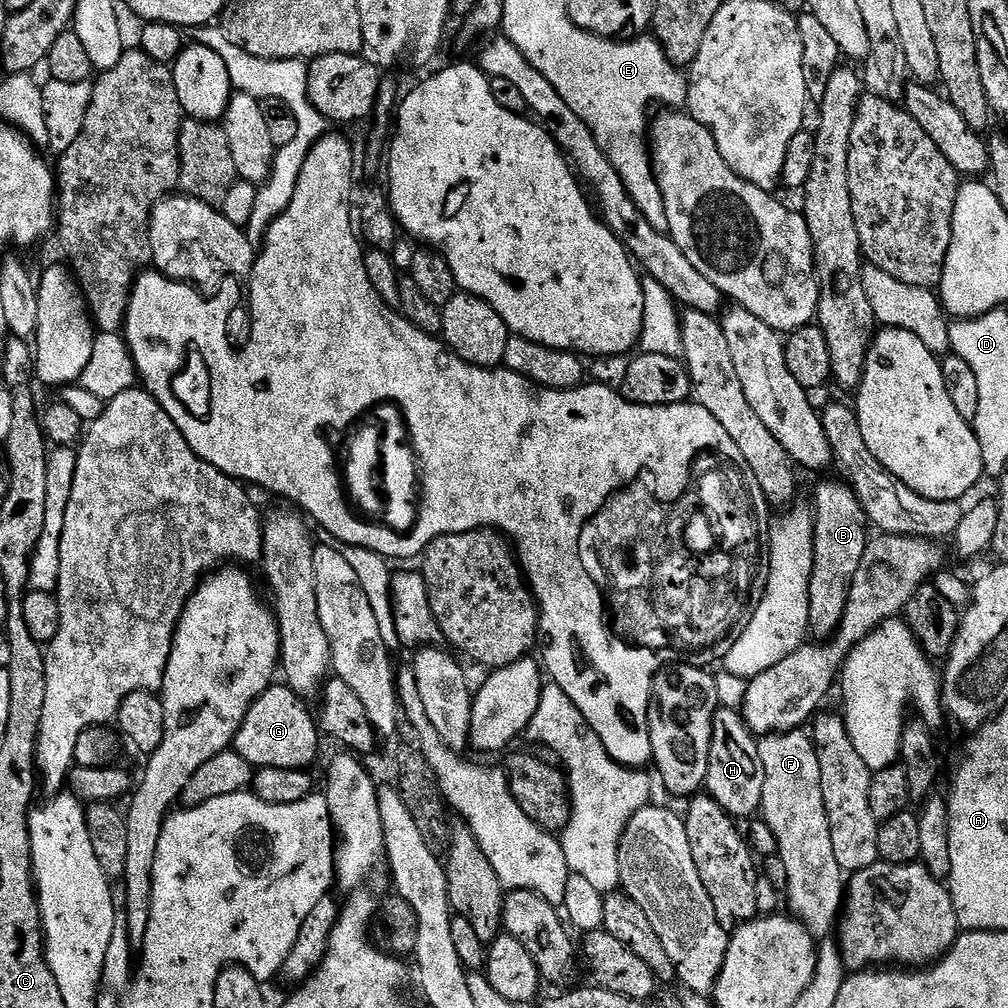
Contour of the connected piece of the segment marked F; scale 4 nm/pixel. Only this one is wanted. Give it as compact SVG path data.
M797 730L794 732L774 732L770 736L759 737L758 755L762 757L762 766L764 767L764 781L762 782L762 802L760 803L760 812L762 819L773 831L774 838L777 839L776 851L782 858L782 866L786 866L786 908L795 919L799 920L813 936L817 938L828 938L833 935L834 925L842 914L842 907L846 899L846 873L838 866L838 858L834 856L834 845L830 838L830 818L826 812L826 798L822 798L822 770L818 766L818 754L816 746L812 742L811 735L807 731Z

